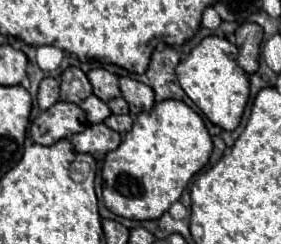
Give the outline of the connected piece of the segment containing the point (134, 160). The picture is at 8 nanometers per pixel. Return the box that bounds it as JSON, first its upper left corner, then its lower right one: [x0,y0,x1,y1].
[101,100,213,220]

